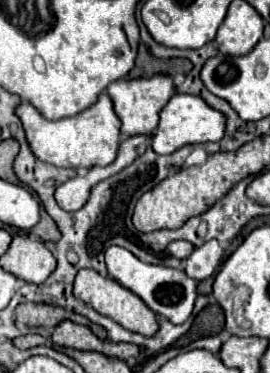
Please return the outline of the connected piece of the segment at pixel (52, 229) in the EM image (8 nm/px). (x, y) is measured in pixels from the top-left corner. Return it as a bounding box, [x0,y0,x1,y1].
[28,221,60,243]

